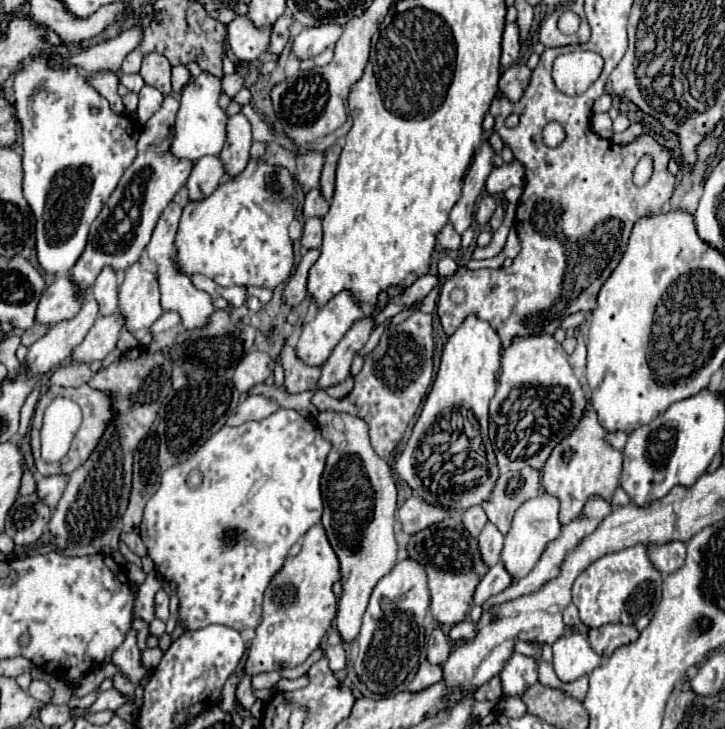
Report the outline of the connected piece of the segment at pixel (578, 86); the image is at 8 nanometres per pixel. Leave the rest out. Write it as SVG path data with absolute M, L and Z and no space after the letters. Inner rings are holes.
M570 52L554 60L552 78L568 96L578 96L596 82L600 74L600 56L592 52Z

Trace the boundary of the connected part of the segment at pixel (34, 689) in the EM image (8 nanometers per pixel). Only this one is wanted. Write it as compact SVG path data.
M32 680L26 692L28 692L32 698L40 700L40 702L48 702L48 700L50 700L50 696L52 696L50 686L48 686L46 682L42 682L42 680Z

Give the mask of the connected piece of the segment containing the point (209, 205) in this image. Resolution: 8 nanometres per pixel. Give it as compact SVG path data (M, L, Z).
M250 158L246 170L238 178L228 178L220 184L214 194L202 198L202 202L186 202L182 208L182 220L176 236L178 266L184 274L204 274L218 286L258 286L274 290L286 282L294 268L294 242L288 236L288 226L296 218L294 206L296 182L288 168L274 166L262 158Z

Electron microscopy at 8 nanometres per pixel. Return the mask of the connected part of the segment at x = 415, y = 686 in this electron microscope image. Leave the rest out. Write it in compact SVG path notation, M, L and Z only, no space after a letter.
M424 660L424 662L420 664L414 680L410 682L408 690L418 692L418 690L422 690L422 688L426 688L426 686L436 684L440 678L442 678L442 666L430 666L430 662Z

